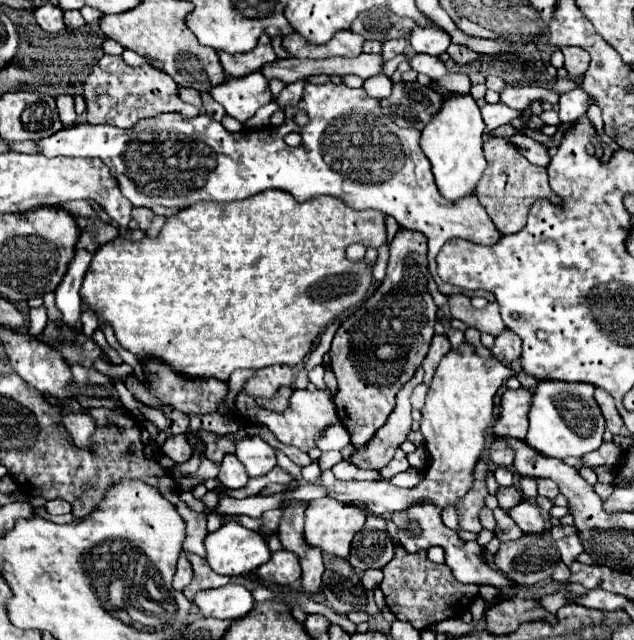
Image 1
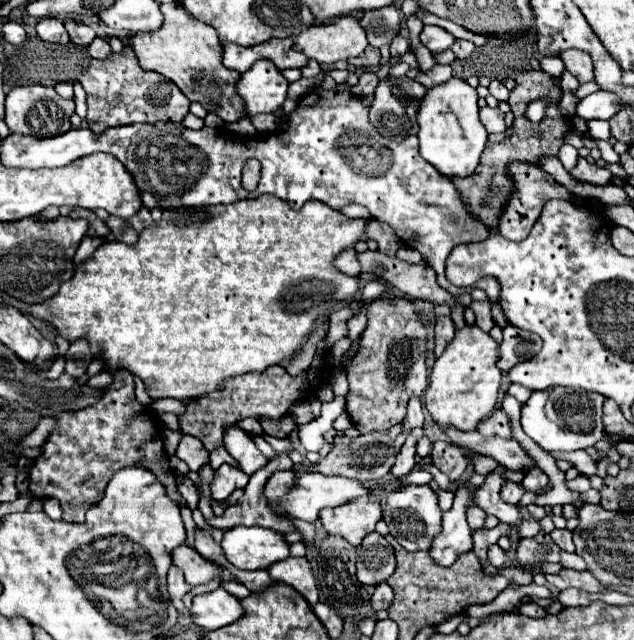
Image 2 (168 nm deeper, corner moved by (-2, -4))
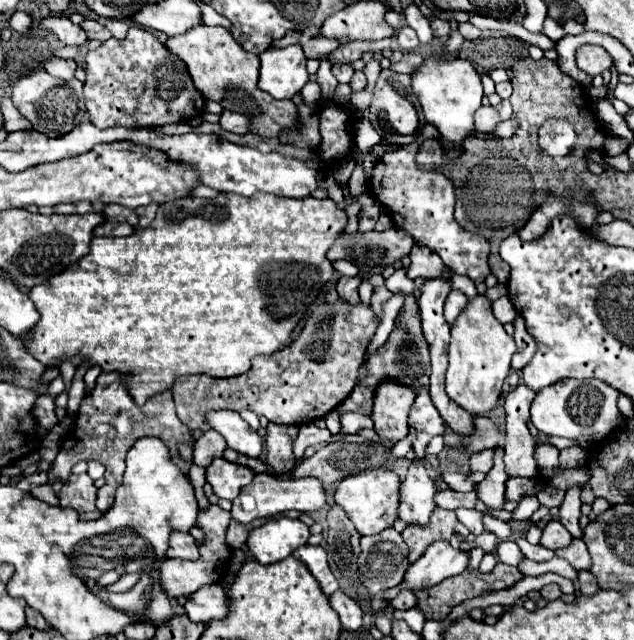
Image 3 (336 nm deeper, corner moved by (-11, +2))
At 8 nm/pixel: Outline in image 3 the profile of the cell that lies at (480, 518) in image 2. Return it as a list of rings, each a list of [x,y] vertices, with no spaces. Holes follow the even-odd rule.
[[[444,489],[436,493],[436,505],[442,509],[452,509],[452,511],[456,511],[458,507],[474,509],[474,503],[476,503],[476,491],[456,493],[452,489]]]

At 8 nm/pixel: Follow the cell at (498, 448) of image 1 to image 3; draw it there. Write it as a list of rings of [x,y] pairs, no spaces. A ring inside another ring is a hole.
[[[492,449],[480,451],[480,453],[472,453],[470,455],[470,469],[472,471],[488,473],[492,469],[492,457],[494,457],[494,451]]]

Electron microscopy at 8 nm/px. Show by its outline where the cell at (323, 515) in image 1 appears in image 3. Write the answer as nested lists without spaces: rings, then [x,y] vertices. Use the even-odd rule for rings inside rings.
[[[364,469],[364,473],[354,473],[340,481],[334,499],[348,513],[360,535],[376,535],[386,527],[392,527],[398,519],[400,477],[392,469]]]

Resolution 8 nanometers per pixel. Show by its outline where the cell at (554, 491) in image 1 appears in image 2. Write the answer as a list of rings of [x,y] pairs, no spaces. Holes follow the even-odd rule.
[[[533,467],[533,469],[525,475],[525,479],[521,481],[521,485],[523,485],[527,491],[541,493],[541,491],[545,491],[545,487],[549,485],[549,479],[547,479],[547,475],[545,475],[539,467]]]

